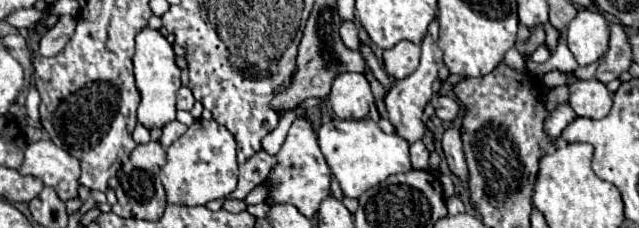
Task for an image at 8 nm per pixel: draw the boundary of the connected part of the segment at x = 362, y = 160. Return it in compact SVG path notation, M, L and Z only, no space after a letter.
M331 119L319 129L319 147L331 167L331 173L339 179L345 197L359 199L365 189L385 181L389 175L405 173L411 169L409 143L397 135L385 135L373 119Z

